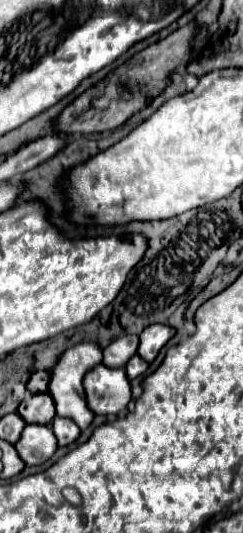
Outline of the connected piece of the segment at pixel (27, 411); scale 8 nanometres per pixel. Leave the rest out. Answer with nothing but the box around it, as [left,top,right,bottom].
[17,392,55,424]

